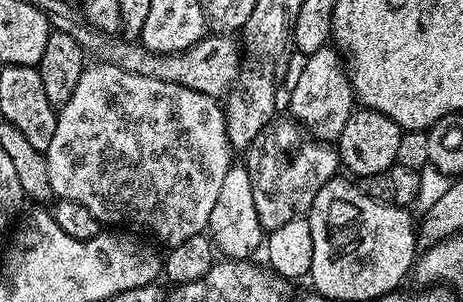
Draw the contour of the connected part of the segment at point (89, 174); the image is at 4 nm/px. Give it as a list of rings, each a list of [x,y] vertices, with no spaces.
[[[96,61],[85,66],[82,77],[78,81],[78,89],[74,89],[74,97],[70,97],[70,101],[66,101],[64,106],[59,108],[54,137],[50,140],[46,152],[53,196],[56,199],[69,199],[78,201],[78,205],[86,205],[86,209],[90,209],[90,213],[94,213],[94,217],[98,217],[98,221],[102,225],[137,223],[138,226],[145,227],[149,231],[147,234],[153,240],[161,239],[166,245],[165,248],[171,249],[182,245],[182,241],[186,241],[186,237],[201,234],[211,224],[218,193],[222,193],[222,181],[226,181],[228,168],[234,163],[234,159],[232,159],[234,151],[228,142],[226,111],[221,104],[219,107],[216,103],[219,102],[213,96],[203,95],[202,92],[182,85],[158,81],[154,77],[142,77],[138,73],[130,73],[126,69],[115,67],[111,62]]]

